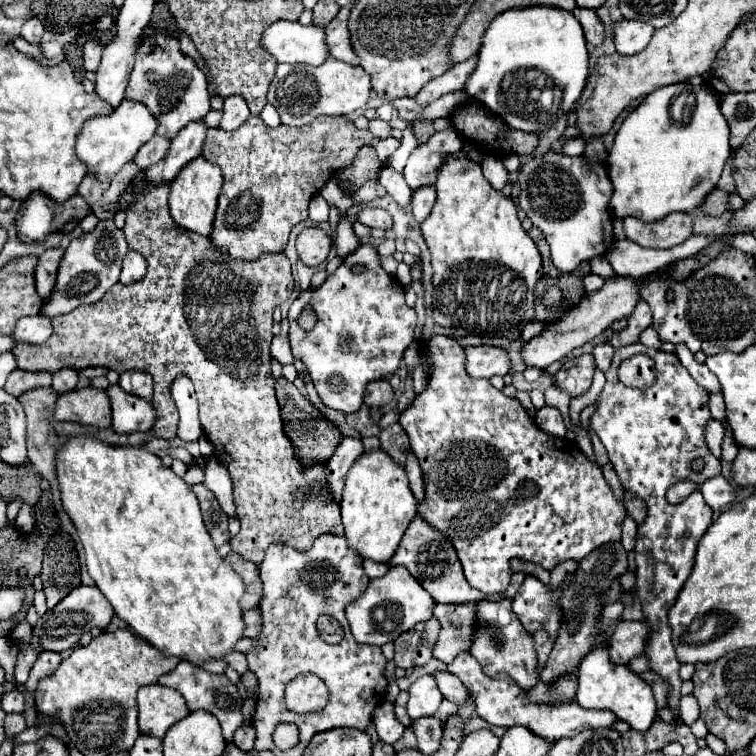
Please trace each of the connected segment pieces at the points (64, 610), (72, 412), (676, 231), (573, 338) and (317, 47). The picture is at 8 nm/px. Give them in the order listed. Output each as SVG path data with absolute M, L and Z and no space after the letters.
M80 585L66 599L62 599L54 609L46 611L40 617L38 627L34 629L34 633L40 637L40 643L46 651L64 651L64 649L76 647L80 637L84 633L88 633L92 627L106 629L110 625L112 617L114 617L114 609L106 601L106 597L102 597L102 593L94 585L92 587Z
M96 387L72 389L70 393L62 393L56 401L54 419L88 423L94 427L110 427L112 413L108 393Z
M670 213L662 221L644 223L634 217L624 219L626 239L652 249L670 249L684 243L692 235L692 219L688 213Z
M614 277L614 279L608 279L600 291L586 293L580 299L580 303L574 305L574 309L570 309L570 313L566 313L566 317L562 317L562 321L556 321L554 325L550 325L550 329L546 329L540 335L532 337L530 341L522 343L522 361L528 367L546 369L548 365L562 359L564 355L568 355L576 347L582 347L584 343L602 335L604 329L610 327L616 319L628 317L632 313L634 305L640 301L640 295L638 295L640 283L642 283L642 279Z
M276 21L270 25L262 35L264 47L272 53L272 57L278 63L306 63L306 65L322 65L326 61L328 45L326 45L326 33L324 27L318 25L300 25L298 21Z

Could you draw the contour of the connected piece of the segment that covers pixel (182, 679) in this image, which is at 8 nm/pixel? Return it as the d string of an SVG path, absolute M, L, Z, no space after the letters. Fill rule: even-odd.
M180 661L178 667L172 673L158 679L158 685L174 687L176 691L180 691L182 697L186 699L186 705L188 705L190 711L196 711L196 709L210 711L220 721L226 741L232 741L234 731L242 725L242 713L240 713L242 699L240 699L240 693L236 689L236 685L230 683L226 675L212 675L204 669L194 669L194 665L190 665L188 661Z

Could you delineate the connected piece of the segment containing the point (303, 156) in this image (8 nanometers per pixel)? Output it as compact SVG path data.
M250 115L232 133L224 133L218 127L208 129L202 157L216 163L224 175L224 187L220 193L218 211L214 219L214 233L210 237L212 243L218 249L230 253L230 257L244 261L258 259L264 253L284 251L290 229L308 217L310 197L314 197L324 187L324 183L332 179L336 171L346 169L354 161L358 149L364 145L372 145L378 159L384 163L392 155L392 151L396 151L400 141L392 137L376 139L368 129L356 129L356 125L344 117L316 117L306 127L280 125L278 129L270 129L268 125L264 125L260 117Z

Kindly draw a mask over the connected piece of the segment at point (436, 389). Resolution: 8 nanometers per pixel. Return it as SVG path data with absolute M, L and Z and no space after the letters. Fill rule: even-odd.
M432 337L428 343L426 343L426 355L428 359L432 361L432 373L430 373L430 379L428 379L428 387L424 393L416 395L416 399L412 401L410 407L406 407L406 411L402 411L400 415L400 425L404 427L404 431L408 433L410 437L410 443L412 443L412 451L414 455L418 457L420 461L420 467L424 471L424 483L426 483L426 499L418 505L418 513L422 513L422 517L434 525L440 533L444 533L458 557L460 557L460 563L464 567L464 575L466 575L466 581L474 587L474 589L480 589L484 595L488 597L494 597L494 595L500 595L508 585L510 585L510 577L512 577L512 569L510 569L510 559L518 557L522 561L530 561L530 563L536 563L548 571L552 571L558 563L566 561L566 559L574 559L574 561L582 561L582 557L586 557L590 551L594 551L596 547L600 545L606 545L606 543L612 543L612 541L618 541L620 539L620 527L622 527L622 521L626 517L626 509L622 507L622 503L614 497L610 485L606 483L600 467L592 461L588 461L584 457L584 453L578 449L578 445L570 439L558 439L558 437L550 437L548 433L544 433L542 429L538 429L534 425L534 421L530 419L528 411L518 403L518 399L514 397L506 397L502 391L494 389L492 383L488 379L472 379L466 369L464 369L464 349L458 345L458 341L450 339L450 337ZM516 493L516 503L510 501L510 497Z

